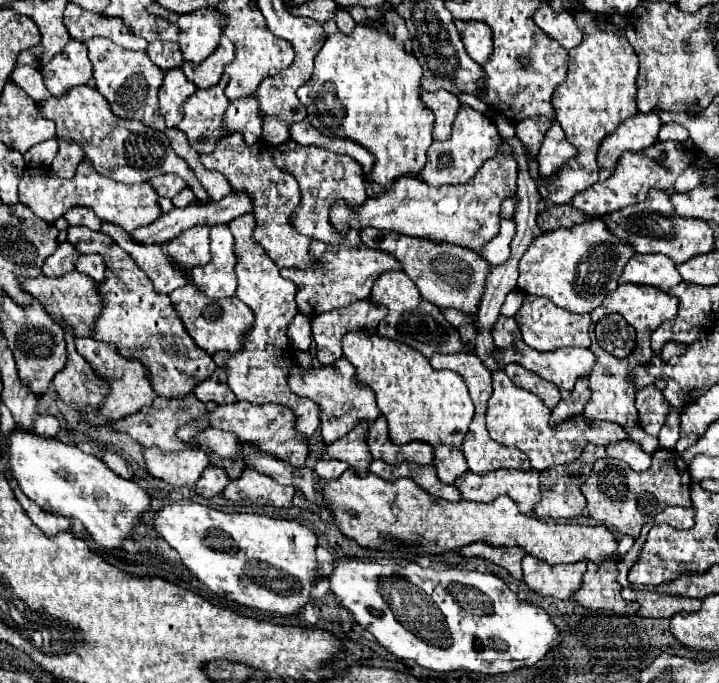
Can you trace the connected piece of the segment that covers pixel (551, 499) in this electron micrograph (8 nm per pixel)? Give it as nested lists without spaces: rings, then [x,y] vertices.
[[[586,445],[582,455],[570,463],[570,465],[558,465],[552,469],[546,469],[540,473],[540,503],[534,507],[534,513],[538,517],[550,517],[550,519],[574,519],[582,515],[582,509],[586,507],[586,497],[582,495],[580,487],[590,475],[590,459],[602,459],[606,457],[606,447]]]

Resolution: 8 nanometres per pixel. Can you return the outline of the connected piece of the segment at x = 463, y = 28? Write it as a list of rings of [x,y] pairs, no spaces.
[[[456,21],[456,29],[462,37],[462,43],[468,51],[468,55],[484,65],[492,53],[492,33],[484,23],[478,21]]]

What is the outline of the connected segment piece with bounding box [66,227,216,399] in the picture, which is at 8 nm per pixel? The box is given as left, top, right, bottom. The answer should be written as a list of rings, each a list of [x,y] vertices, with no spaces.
[[[68,227],[66,241],[70,241],[82,255],[102,255],[106,263],[106,279],[98,287],[102,295],[102,311],[94,323],[92,339],[112,343],[126,359],[140,361],[148,369],[150,383],[160,397],[188,397],[200,381],[216,371],[212,357],[198,349],[198,345],[186,333],[170,303],[170,297],[156,293],[146,273],[106,233],[86,227]]]

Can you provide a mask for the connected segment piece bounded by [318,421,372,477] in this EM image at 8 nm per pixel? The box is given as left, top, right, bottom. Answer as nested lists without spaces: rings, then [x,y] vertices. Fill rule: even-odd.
[[[362,421],[346,437],[342,437],[340,441],[328,445],[318,455],[318,459],[338,459],[338,461],[344,461],[358,475],[366,477],[368,475],[368,465],[372,461],[366,437],[368,437],[368,421]]]

